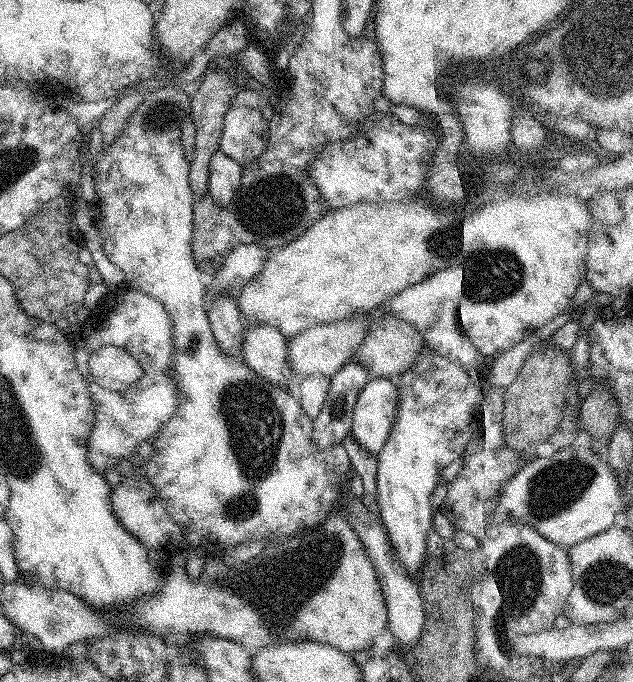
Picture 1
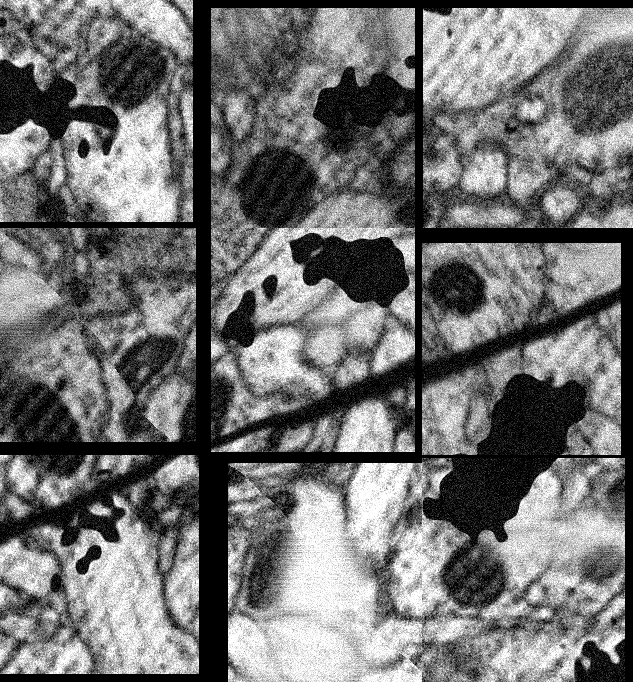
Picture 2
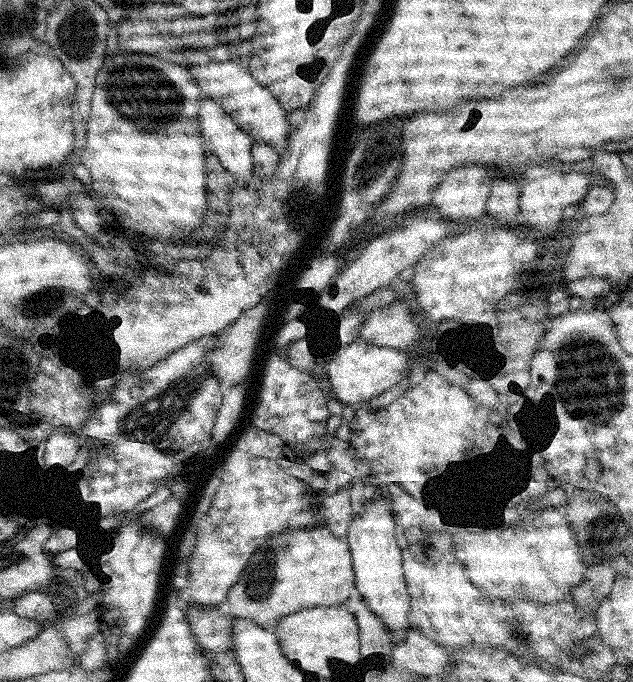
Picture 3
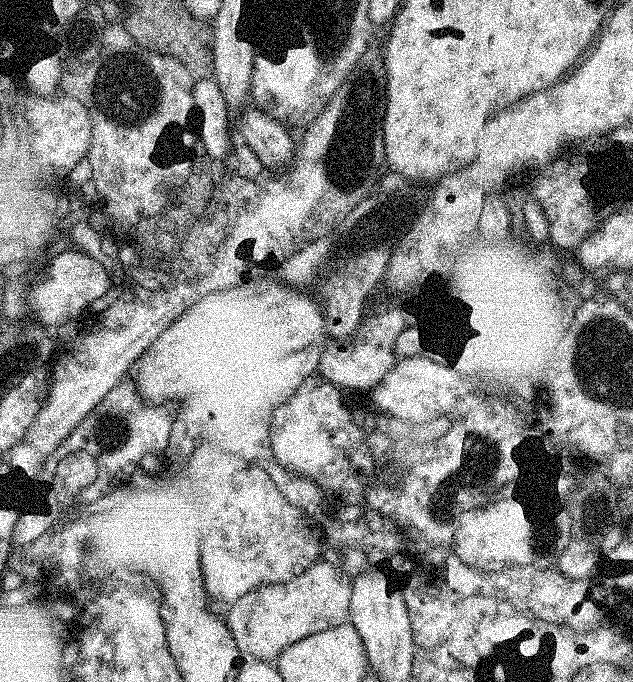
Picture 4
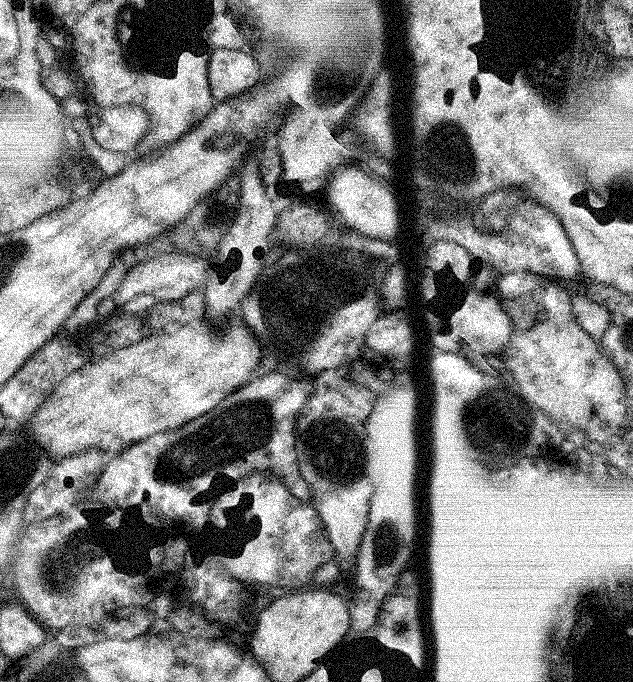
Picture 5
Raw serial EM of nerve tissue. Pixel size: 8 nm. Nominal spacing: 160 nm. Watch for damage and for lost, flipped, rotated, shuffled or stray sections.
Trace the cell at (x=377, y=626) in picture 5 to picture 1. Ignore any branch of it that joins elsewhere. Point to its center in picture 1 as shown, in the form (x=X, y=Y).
(x=299, y=673)

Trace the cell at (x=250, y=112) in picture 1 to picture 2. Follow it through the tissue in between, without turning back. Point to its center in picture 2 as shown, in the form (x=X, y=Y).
(x=237, y=108)

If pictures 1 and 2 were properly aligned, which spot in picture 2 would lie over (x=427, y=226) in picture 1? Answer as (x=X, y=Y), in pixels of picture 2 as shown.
(x=409, y=191)

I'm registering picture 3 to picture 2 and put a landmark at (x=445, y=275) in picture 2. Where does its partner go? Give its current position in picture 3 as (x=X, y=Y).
(x=417, y=281)

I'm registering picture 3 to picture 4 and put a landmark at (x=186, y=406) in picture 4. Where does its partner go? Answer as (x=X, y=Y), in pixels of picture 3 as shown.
(x=211, y=404)

